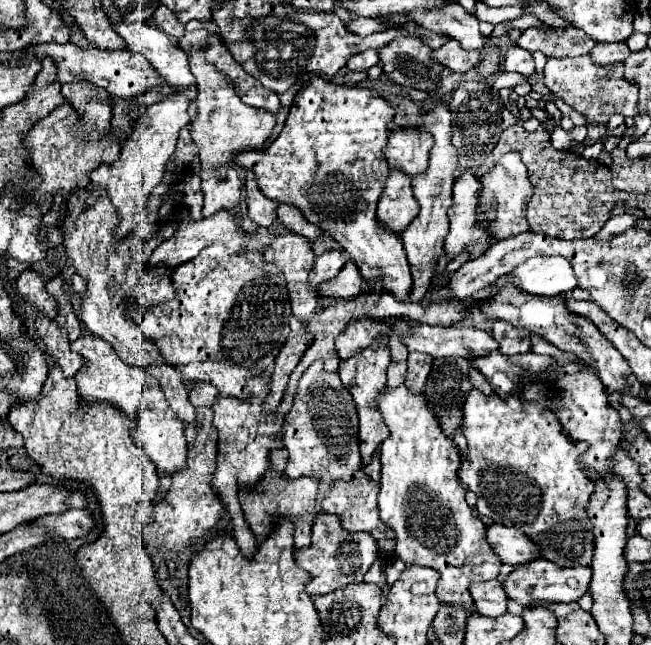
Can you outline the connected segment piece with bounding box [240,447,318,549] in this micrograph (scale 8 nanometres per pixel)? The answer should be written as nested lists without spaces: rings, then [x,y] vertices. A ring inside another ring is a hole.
[[[284,447],[280,449],[272,449],[270,453],[270,465],[266,469],[266,473],[262,475],[262,481],[258,481],[258,485],[254,489],[248,491],[240,491],[240,503],[242,503],[242,511],[246,517],[246,523],[250,525],[250,529],[254,531],[258,543],[266,539],[266,535],[272,531],[274,521],[276,521],[276,513],[282,513],[284,517],[288,517],[296,531],[294,531],[294,547],[302,549],[310,545],[310,529],[316,517],[316,493],[318,493],[318,481],[312,477],[298,477],[298,479],[288,479],[286,477],[286,457],[288,451]]]

